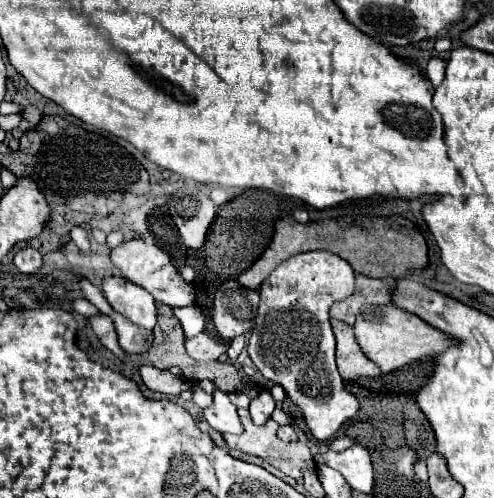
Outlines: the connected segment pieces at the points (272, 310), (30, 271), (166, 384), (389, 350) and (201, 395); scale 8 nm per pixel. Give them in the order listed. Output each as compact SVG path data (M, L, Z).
M315 250L281 262L259 288L261 302L247 352L267 380L285 388L319 442L327 442L359 410L357 398L345 390L335 366L335 336L329 324L331 304L351 296L353 286L355 272L343 258Z
M25 248L25 250L19 250L15 254L15 260L13 264L19 268L21 274L25 276L33 276L41 270L41 254L35 250L35 248Z
M143 366L141 378L143 378L143 384L149 390L161 392L161 394L167 394L167 396L179 396L183 390L191 388L191 382L187 382L181 376L181 370L177 370L177 368L157 370L153 366Z
M385 304L385 306L363 306L361 312L357 314L355 320L355 338L361 346L361 350L367 354L369 360L373 360L383 372L393 372L401 366L413 364L425 356L437 354L445 348L449 348L449 344L453 344L453 340L445 334L439 334L435 328L431 328L429 324L425 324L421 318L397 308L395 304Z
M192 386L192 391L193 391L193 401L198 407L200 407L201 409L205 409L211 406L213 398L210 394L207 394L198 386Z

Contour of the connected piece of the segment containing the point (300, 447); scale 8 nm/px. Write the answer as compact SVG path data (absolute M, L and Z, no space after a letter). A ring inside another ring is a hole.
M239 408L239 418L241 418L241 424L243 424L243 432L241 434L223 434L223 440L229 444L229 448L237 448L241 452L247 452L247 454L255 454L259 458L263 458L265 462L269 462L271 466L279 468L283 474L299 480L301 478L301 470L303 468L309 468L309 470L315 470L315 462L311 458L311 452L309 452L309 446L301 440L295 440L295 442L281 442L277 440L275 432L279 428L277 422L273 420L267 420L263 426L255 426L249 418L249 410L247 408Z

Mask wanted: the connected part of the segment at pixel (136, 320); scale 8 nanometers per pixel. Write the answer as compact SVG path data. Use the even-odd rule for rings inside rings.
M117 274L105 276L101 288L115 312L119 312L129 322L145 330L153 330L157 322L157 310L155 310L155 300L149 292L137 288L135 284L129 284Z

